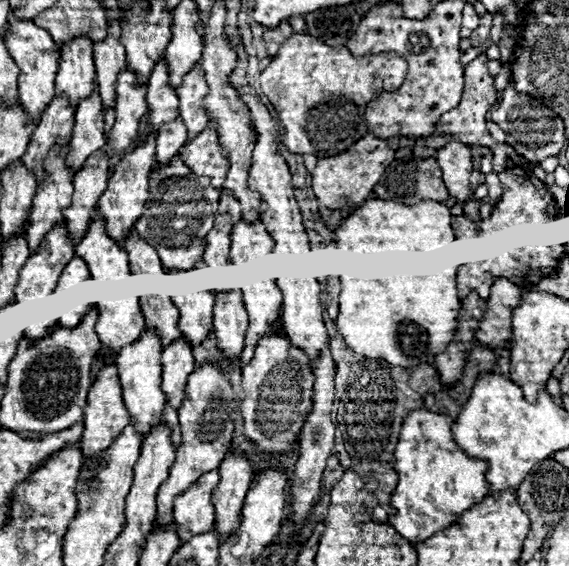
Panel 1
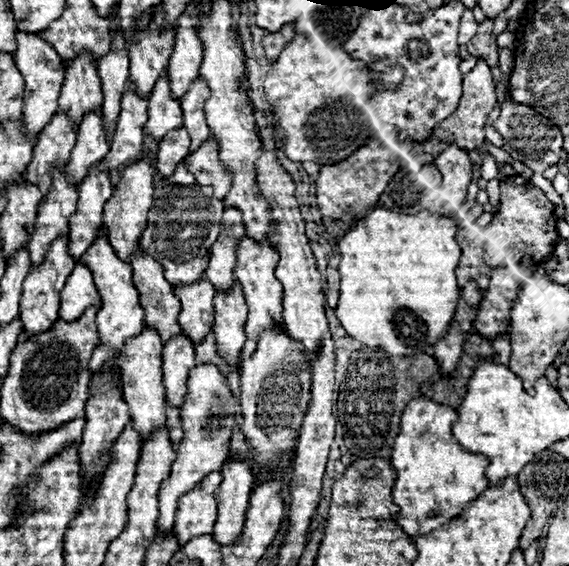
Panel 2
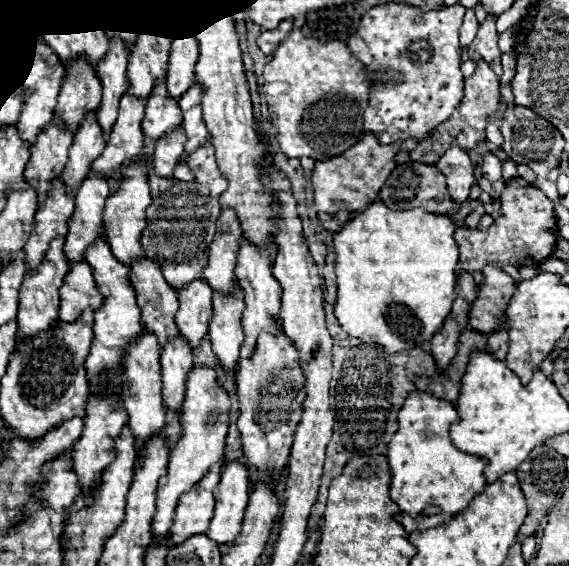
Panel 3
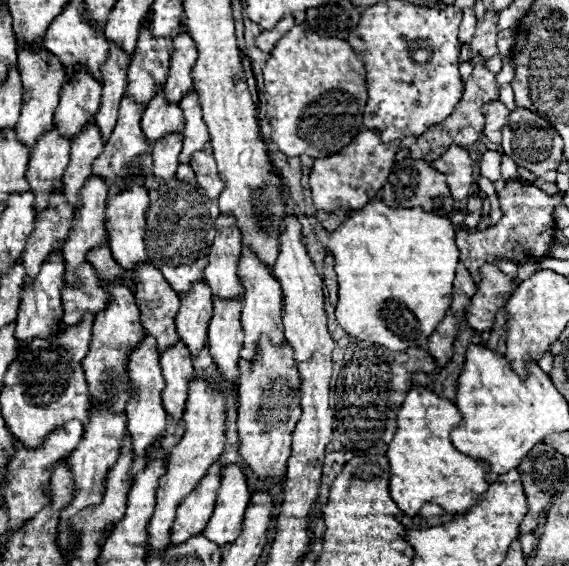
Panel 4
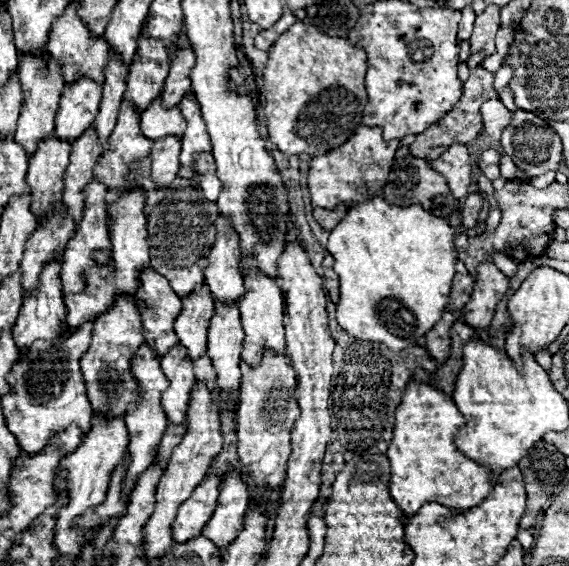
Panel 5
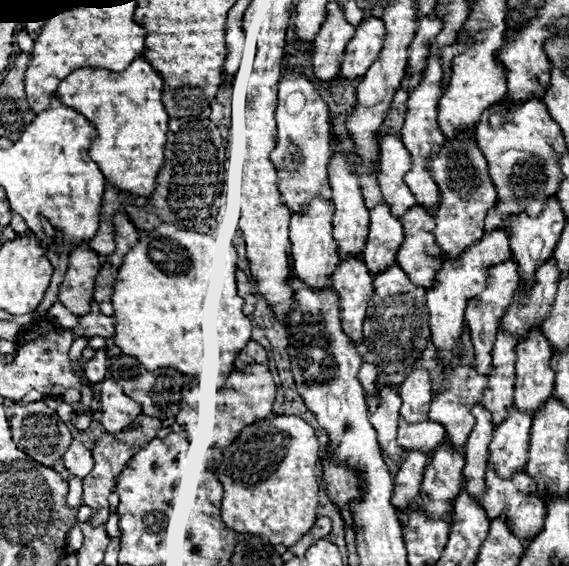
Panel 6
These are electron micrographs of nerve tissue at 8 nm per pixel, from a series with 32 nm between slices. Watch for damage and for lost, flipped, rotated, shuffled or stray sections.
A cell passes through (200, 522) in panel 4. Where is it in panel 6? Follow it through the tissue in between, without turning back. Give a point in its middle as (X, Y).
(360, 51)

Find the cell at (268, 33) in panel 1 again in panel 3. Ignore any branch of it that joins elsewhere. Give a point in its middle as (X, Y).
(268, 42)

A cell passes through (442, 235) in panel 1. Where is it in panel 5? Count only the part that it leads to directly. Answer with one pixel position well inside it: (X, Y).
(396, 264)

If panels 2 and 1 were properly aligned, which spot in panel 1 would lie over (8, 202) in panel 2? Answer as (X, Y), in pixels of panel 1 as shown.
(5, 196)

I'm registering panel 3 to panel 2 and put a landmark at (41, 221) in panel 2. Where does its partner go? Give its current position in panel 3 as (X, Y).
(39, 219)

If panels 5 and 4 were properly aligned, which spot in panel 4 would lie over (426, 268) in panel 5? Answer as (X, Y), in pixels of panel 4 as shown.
(426, 268)

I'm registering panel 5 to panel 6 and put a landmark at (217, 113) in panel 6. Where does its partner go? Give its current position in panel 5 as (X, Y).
(338, 455)

